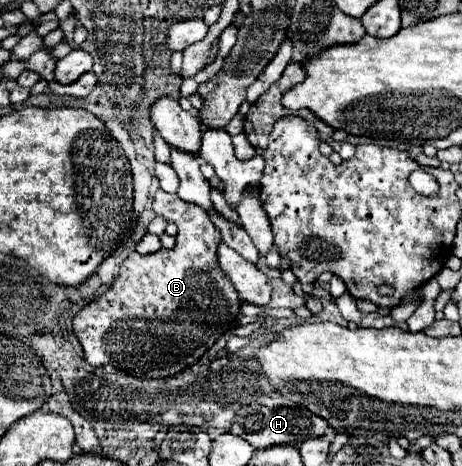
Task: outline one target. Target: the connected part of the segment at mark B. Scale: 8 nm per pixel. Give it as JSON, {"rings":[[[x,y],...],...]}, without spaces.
{"rings":[[[158,189],[154,213],[178,225],[176,247],[158,255],[128,257],[108,291],[84,307],[72,323],[90,365],[110,363],[142,379],[176,375],[202,359],[240,313],[240,295],[218,267],[216,247],[222,235],[206,211]]]}

